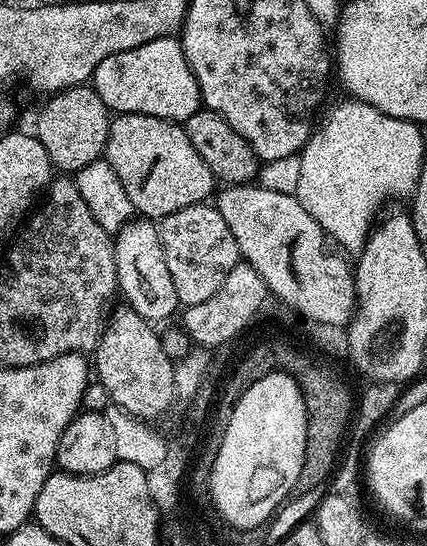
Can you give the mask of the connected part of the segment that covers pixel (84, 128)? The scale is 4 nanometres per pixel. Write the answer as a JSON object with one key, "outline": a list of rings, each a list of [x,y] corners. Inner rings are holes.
{"outline":[[[92,85],[68,86],[44,99],[45,107],[37,118],[35,136],[47,148],[47,156],[61,172],[76,172],[87,164],[98,161],[105,153],[105,141],[109,135],[111,112],[99,100]]]}

